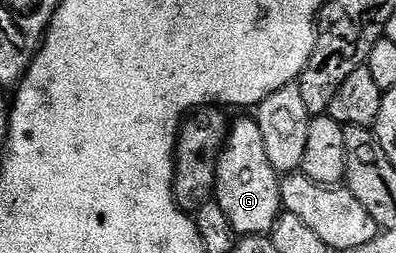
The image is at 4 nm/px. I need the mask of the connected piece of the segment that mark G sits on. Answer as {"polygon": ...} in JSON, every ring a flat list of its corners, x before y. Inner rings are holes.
{"polygon":[[257,118,233,120,230,135,218,158,213,198,224,209,232,229,240,237,251,235,269,236,274,222,282,214,280,189,282,179,278,171,272,169,268,153,264,153,264,136,260,134]]}

